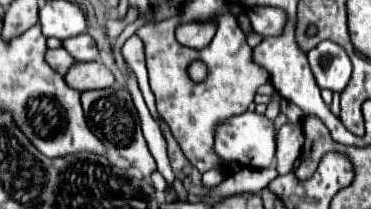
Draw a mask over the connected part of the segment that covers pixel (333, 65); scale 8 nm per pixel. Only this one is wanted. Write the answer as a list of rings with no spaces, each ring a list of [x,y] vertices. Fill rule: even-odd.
[[[333,41],[319,43],[307,53],[308,62],[321,89],[341,93],[351,79],[351,61],[343,47]]]

